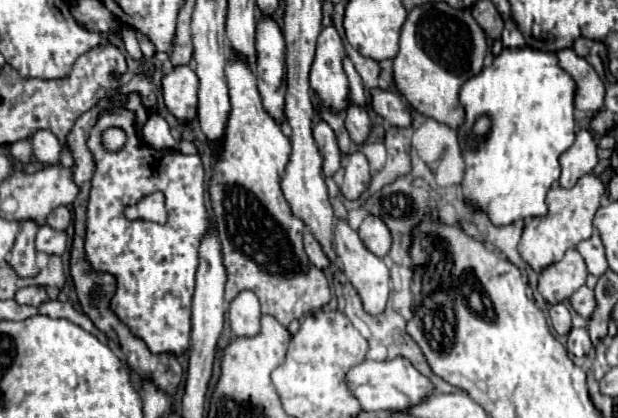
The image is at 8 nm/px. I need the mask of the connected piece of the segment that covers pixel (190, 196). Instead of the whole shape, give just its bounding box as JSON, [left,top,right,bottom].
[86,105,210,355]

